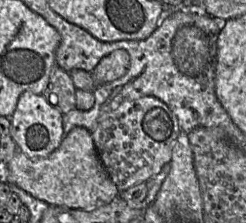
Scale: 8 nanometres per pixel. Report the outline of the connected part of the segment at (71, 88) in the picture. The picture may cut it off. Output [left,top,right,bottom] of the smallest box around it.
[43,65,76,114]

